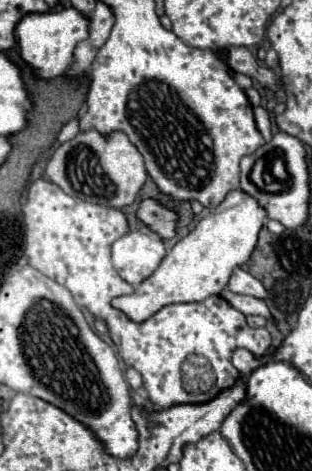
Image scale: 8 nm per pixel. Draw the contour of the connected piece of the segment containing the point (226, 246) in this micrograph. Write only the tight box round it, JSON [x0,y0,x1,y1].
[111,189,265,323]

